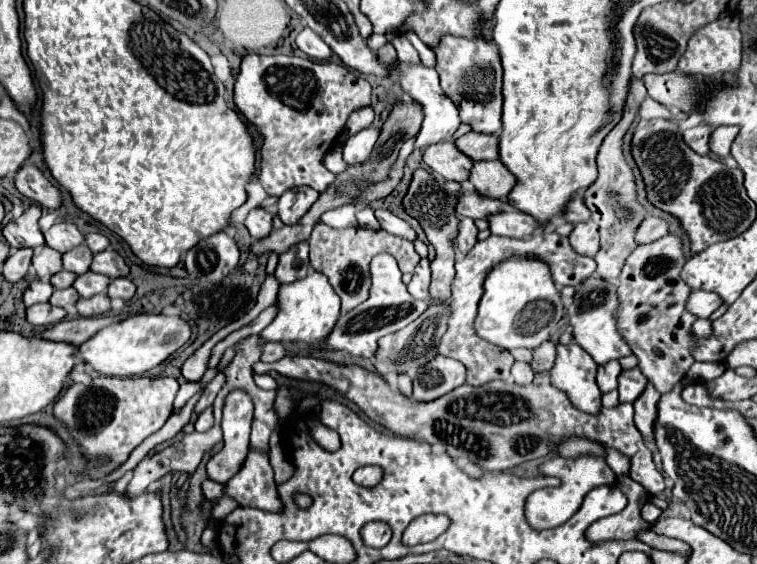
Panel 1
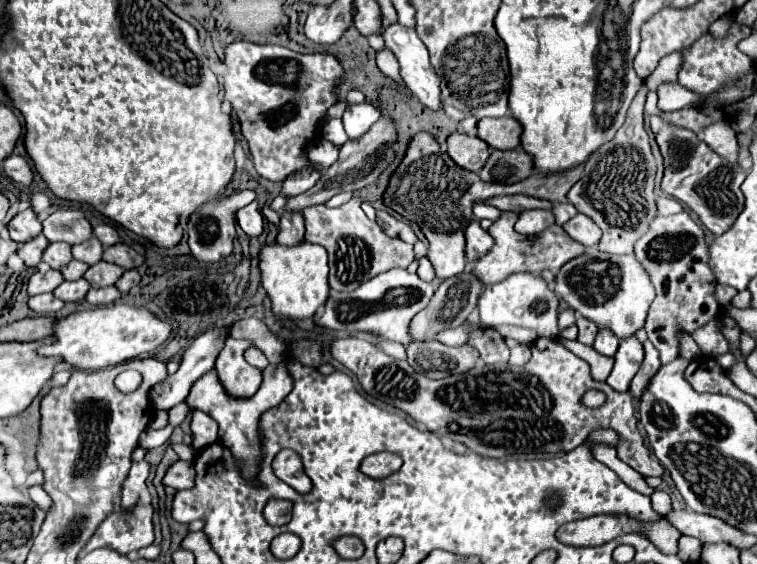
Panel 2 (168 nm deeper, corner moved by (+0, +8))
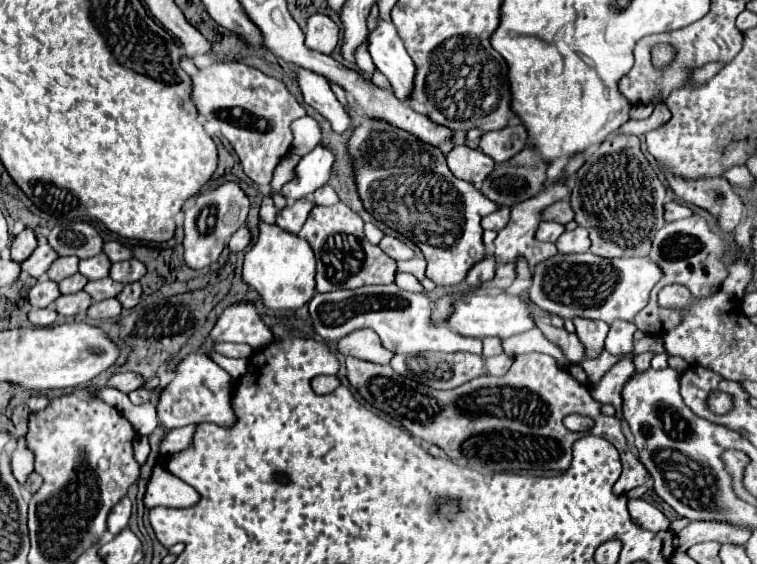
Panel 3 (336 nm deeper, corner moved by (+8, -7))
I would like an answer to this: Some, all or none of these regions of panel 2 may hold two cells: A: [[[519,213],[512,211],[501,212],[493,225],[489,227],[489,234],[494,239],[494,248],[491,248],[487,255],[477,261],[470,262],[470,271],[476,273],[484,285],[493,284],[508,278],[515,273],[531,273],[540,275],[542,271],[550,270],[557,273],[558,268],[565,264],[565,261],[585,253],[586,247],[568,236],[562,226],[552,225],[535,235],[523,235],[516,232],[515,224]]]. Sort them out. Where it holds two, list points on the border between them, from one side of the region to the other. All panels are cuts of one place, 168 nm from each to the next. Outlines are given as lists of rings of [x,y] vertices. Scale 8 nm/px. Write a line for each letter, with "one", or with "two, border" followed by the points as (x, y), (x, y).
A: one

